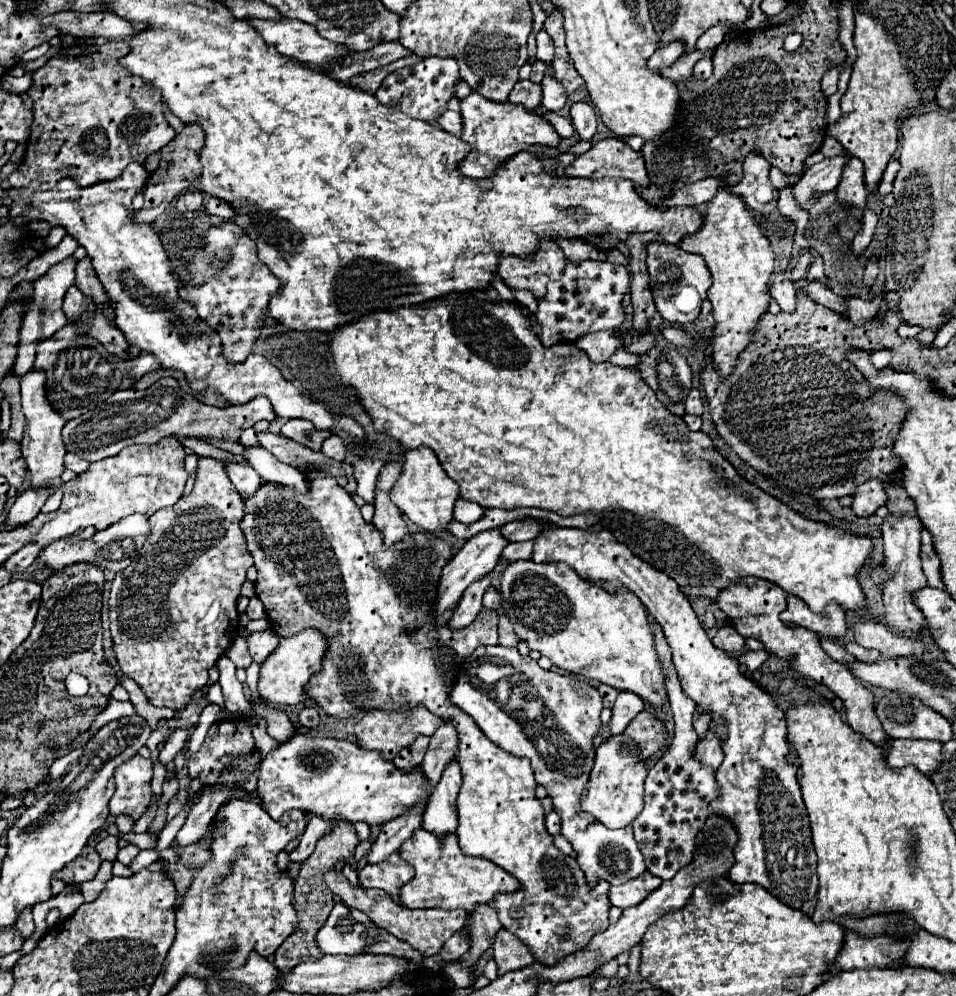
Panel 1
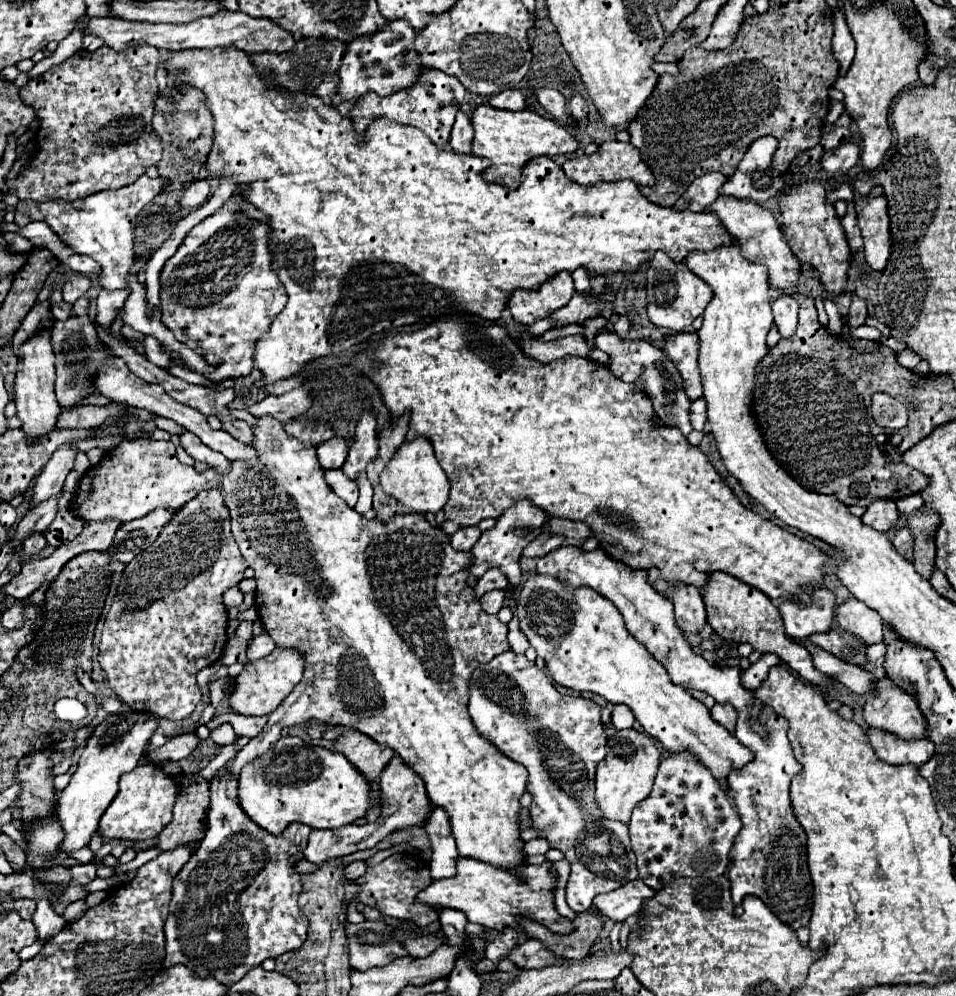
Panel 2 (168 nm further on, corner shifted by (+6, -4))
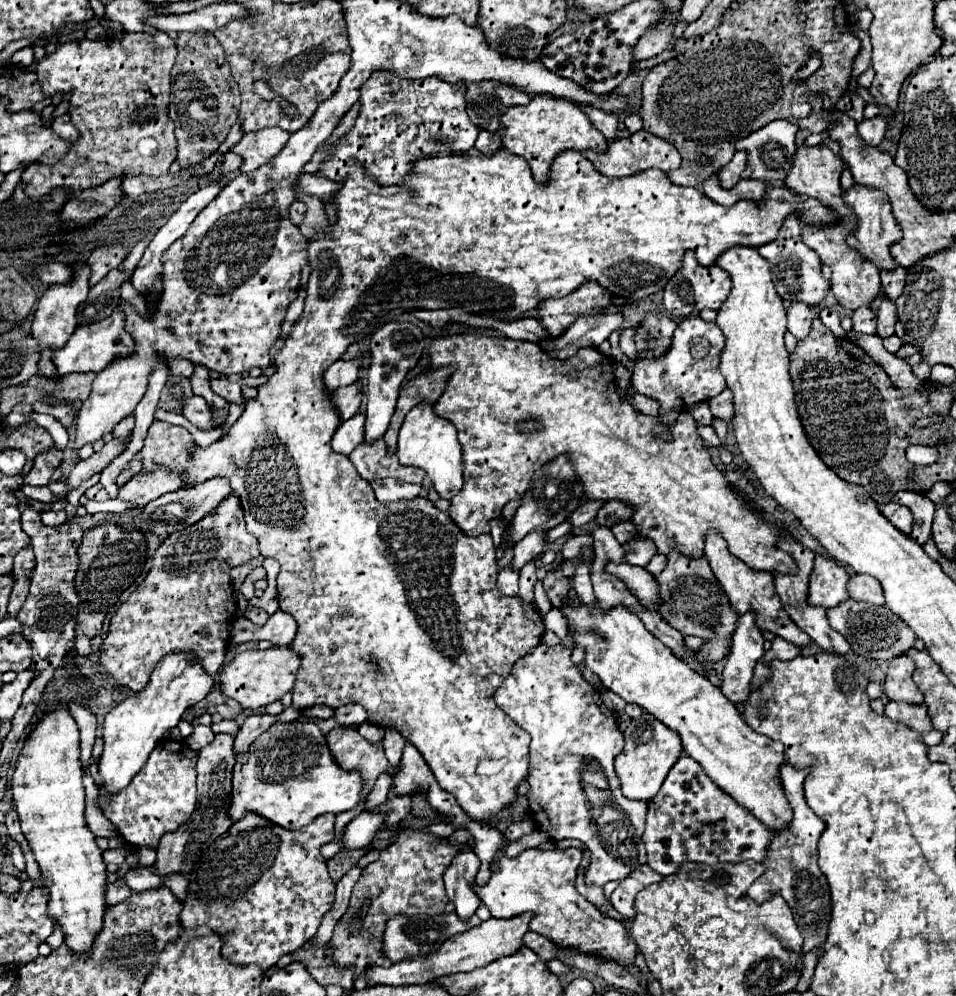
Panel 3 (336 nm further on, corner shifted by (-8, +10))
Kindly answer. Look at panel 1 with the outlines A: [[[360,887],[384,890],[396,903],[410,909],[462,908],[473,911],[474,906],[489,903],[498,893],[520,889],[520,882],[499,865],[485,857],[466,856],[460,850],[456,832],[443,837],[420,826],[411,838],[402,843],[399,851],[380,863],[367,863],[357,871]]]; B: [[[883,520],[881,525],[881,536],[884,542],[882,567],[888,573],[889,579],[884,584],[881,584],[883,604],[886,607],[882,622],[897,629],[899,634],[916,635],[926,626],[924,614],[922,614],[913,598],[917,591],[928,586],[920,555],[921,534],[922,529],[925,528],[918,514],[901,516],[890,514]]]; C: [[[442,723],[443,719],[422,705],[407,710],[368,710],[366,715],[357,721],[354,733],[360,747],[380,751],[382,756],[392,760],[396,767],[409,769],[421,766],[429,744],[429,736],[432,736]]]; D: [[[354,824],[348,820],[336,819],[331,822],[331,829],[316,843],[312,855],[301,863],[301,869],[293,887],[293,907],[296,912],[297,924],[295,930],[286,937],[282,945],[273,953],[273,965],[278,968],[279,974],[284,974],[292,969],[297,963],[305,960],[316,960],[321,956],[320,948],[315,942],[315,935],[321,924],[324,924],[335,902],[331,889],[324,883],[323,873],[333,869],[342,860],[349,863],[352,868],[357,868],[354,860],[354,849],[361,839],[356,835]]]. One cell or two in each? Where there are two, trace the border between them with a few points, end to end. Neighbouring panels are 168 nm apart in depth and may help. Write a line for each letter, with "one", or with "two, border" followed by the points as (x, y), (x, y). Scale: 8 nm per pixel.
A: two, border (397, 852), (412, 868), (411, 877), (396, 892), (399, 902)
B: one
C: two, border (428, 736), (419, 734), (392, 759)
D: one

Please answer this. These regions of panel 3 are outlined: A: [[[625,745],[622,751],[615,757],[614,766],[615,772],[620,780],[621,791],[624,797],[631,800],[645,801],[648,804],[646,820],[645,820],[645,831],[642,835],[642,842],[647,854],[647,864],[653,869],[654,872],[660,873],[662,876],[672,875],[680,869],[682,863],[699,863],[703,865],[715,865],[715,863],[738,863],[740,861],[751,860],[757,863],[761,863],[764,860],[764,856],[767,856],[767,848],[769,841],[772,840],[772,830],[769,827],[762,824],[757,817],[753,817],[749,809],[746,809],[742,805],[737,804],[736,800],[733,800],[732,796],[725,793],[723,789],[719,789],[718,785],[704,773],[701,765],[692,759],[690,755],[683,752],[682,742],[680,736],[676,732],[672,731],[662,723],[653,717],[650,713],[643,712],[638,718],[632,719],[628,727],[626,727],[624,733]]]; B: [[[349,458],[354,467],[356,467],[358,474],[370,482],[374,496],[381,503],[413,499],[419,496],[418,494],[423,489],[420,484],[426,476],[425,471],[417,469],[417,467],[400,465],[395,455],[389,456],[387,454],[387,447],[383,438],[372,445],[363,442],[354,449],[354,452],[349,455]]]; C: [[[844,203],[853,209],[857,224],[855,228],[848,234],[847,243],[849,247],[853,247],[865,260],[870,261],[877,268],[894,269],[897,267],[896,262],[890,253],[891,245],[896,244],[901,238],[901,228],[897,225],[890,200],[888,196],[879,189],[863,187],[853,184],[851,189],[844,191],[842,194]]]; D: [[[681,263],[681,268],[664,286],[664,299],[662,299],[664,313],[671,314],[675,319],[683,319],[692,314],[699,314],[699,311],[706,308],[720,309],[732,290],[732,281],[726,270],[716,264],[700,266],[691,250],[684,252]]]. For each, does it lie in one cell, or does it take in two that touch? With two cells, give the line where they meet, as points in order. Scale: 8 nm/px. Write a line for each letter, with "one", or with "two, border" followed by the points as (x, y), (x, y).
A: two, border (683, 752), (670, 768), (658, 791), (647, 802)
B: two, border (370, 482), (377, 478), (392, 477), (405, 482), (419, 484)
C: one
D: one

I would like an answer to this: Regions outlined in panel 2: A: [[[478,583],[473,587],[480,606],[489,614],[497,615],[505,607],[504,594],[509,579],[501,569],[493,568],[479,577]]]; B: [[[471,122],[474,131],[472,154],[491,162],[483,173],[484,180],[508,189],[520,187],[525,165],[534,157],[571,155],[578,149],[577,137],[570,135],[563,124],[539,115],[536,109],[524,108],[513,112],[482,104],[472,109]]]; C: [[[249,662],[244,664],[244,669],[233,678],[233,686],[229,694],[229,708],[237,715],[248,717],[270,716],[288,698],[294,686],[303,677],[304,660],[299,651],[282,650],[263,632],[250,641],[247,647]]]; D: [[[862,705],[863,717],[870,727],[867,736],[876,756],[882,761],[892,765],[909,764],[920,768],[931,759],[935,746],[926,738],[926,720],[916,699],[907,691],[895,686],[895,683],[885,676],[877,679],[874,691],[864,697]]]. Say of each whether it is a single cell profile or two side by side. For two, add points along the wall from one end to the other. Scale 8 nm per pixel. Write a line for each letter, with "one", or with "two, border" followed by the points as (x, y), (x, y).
A: two, border (504, 590), (487, 590), (478, 599)
B: one
C: two, border (277, 646), (268, 654), (249, 662)
D: two, border (870, 727), (878, 726), (902, 738), (925, 738)

